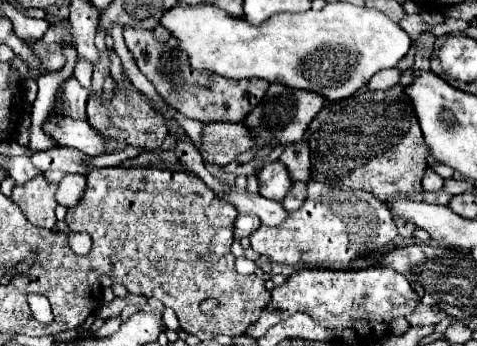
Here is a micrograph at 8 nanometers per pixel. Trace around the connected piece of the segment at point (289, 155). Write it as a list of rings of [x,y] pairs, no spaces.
[[[295,142],[285,146],[279,162],[285,164],[293,180],[309,182],[309,146],[305,142]]]

